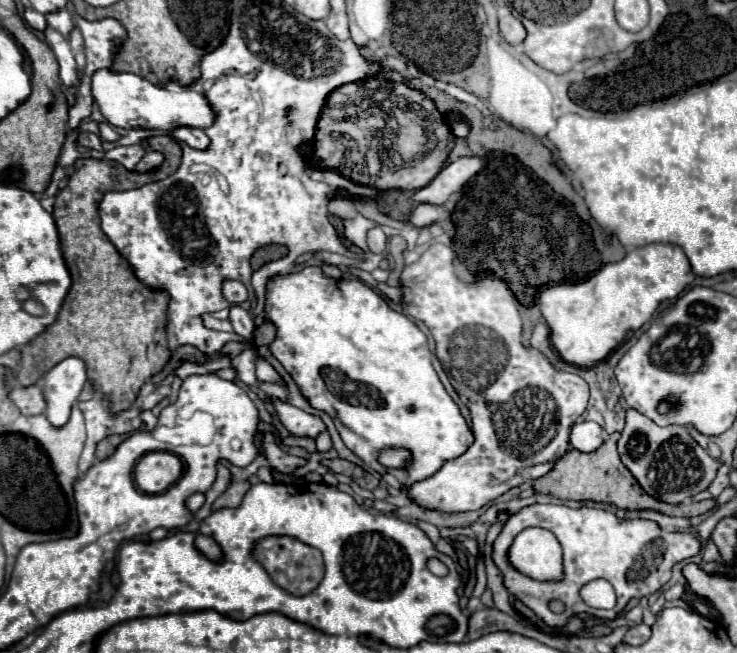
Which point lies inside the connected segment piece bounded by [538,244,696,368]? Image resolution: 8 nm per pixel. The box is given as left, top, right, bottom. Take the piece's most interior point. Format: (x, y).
(588, 320)

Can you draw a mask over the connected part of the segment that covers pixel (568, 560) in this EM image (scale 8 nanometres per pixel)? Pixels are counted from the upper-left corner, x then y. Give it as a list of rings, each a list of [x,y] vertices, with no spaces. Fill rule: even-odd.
[[[532,504],[522,508],[520,512],[512,514],[508,520],[508,534],[500,534],[494,540],[492,548],[492,560],[500,568],[504,576],[504,588],[516,596],[520,602],[524,602],[538,618],[542,618],[548,626],[560,628],[564,626],[572,616],[580,612],[594,614],[604,620],[614,620],[622,608],[628,604],[630,598],[642,598],[650,596],[652,592],[660,590],[670,580],[670,570],[676,562],[694,556],[698,552],[698,538],[690,534],[676,534],[676,532],[664,532],[654,522],[648,520],[620,520],[610,512],[598,510],[598,508],[568,508],[568,506],[552,506],[552,504]],[[528,526],[540,526],[550,530],[562,550],[564,550],[564,578],[560,582],[536,582],[532,578],[526,578],[524,574],[516,572],[508,564],[508,548],[512,540]],[[596,578],[608,580],[618,596],[618,602],[612,610],[596,610],[584,604],[578,590]],[[552,598],[558,598],[566,604],[566,610],[562,614],[554,614],[548,608],[548,602]]]

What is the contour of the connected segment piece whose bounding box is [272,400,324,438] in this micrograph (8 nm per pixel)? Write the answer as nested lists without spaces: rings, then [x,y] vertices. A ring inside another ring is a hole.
[[[272,400],[276,410],[278,410],[278,416],[280,416],[280,422],[294,434],[294,436],[312,436],[316,438],[322,430],[324,430],[324,422],[319,417],[306,414],[302,412],[300,408],[294,408],[282,400]]]

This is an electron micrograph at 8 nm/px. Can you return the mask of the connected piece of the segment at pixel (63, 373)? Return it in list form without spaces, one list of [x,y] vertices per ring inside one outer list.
[[[68,356],[48,370],[44,382],[44,398],[48,406],[44,414],[52,426],[62,426],[68,422],[70,408],[78,400],[86,380],[86,364],[78,356]]]

